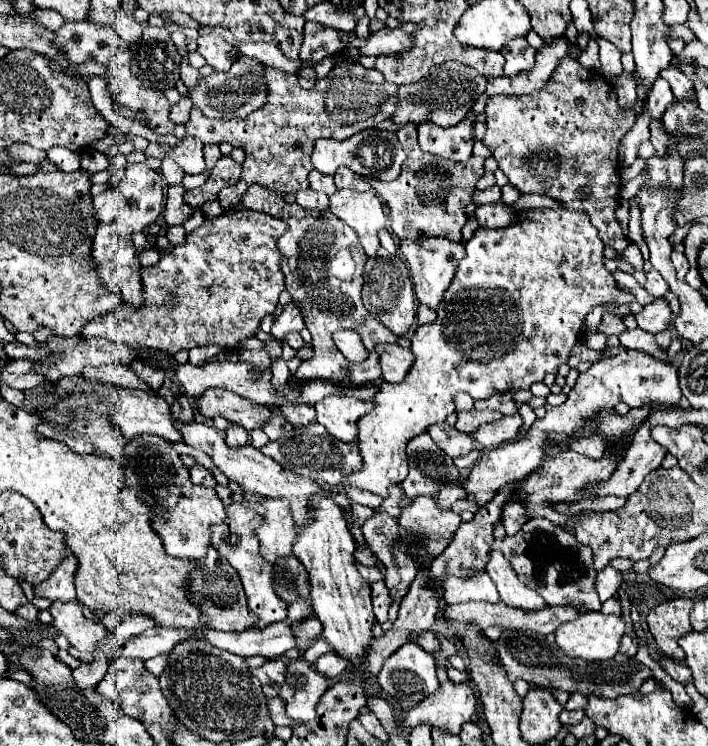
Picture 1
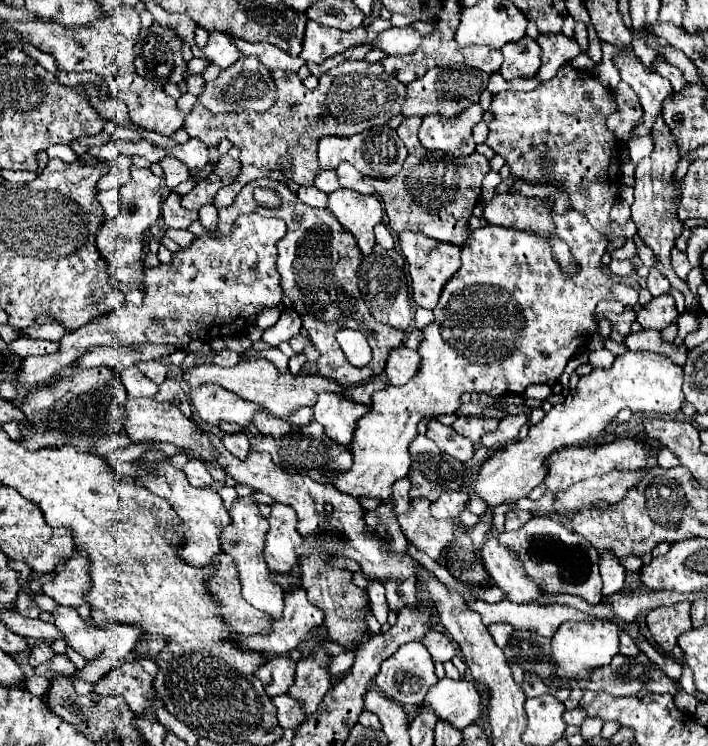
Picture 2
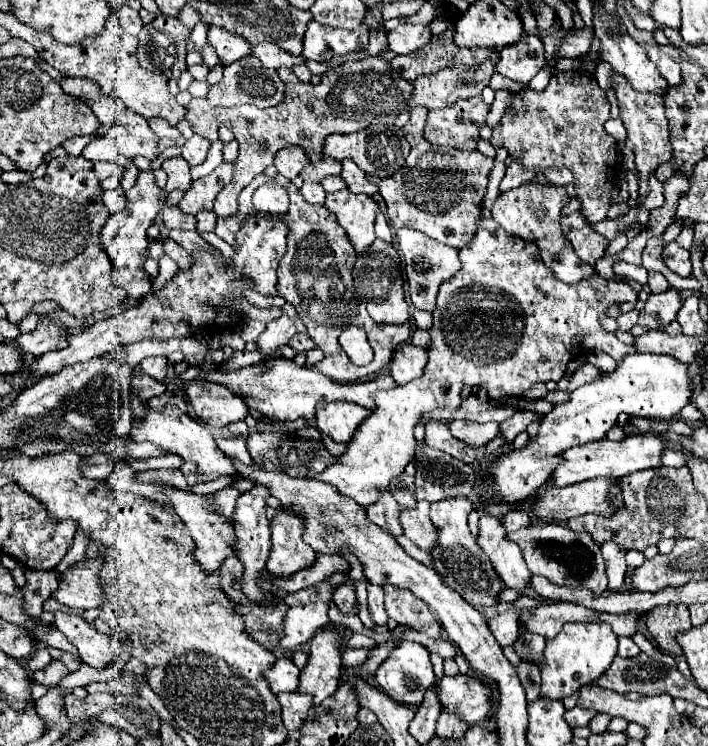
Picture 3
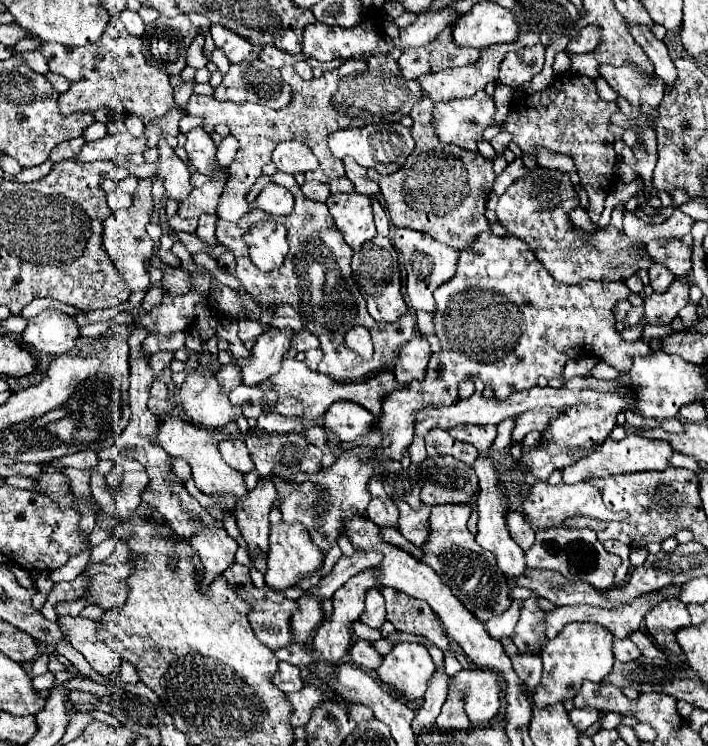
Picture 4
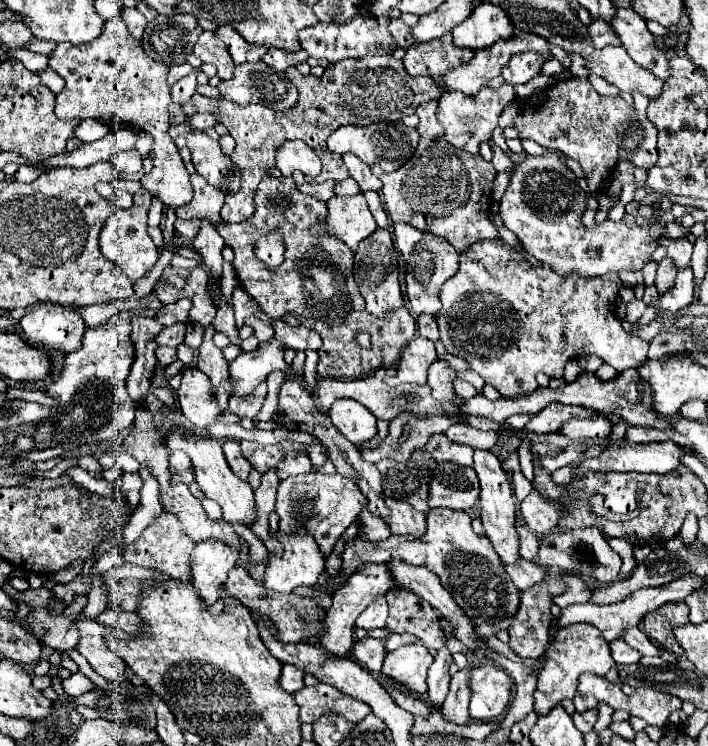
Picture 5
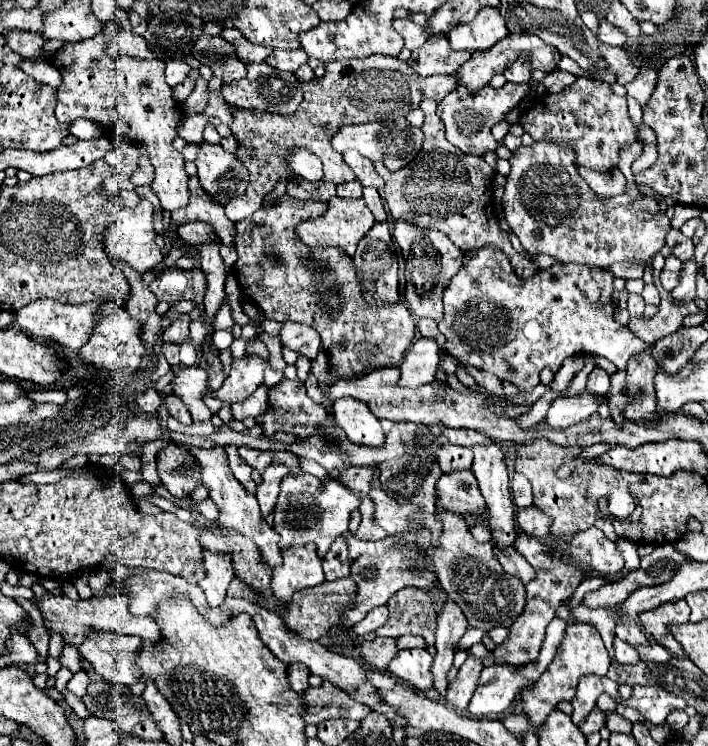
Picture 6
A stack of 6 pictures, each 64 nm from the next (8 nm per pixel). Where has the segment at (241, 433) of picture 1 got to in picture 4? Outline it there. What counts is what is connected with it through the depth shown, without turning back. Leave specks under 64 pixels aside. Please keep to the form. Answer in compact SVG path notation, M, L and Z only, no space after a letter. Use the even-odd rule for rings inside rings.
M240 438L222 440L222 442L218 444L218 448L220 448L220 454L222 454L224 462L230 464L232 468L236 468L238 472L246 474L246 472L254 470L254 462L250 460L250 454L248 454L248 450L246 450L244 440L240 440Z

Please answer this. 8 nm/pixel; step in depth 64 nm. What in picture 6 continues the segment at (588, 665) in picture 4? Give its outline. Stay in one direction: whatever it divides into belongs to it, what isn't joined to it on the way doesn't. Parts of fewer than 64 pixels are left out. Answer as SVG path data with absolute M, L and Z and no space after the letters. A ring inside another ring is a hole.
M568 624L564 640L560 642L554 660L544 670L544 674L534 684L534 688L530 692L524 692L524 712L526 712L526 718L530 720L530 724L534 728L540 726L558 702L574 698L578 680L582 674L604 676L608 672L610 662L612 662L612 658L610 658L608 650L606 650L606 646L604 646L604 642L602 642L602 638L594 626L590 626L590 624Z

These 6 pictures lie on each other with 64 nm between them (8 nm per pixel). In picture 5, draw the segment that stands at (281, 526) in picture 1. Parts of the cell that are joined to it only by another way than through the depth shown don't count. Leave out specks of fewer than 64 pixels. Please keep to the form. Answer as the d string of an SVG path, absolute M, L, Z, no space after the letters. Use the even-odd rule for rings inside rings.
M274 532L276 538L282 544L282 556L270 556L266 574L264 574L264 586L268 590L280 592L280 594L290 594L296 586L314 586L324 570L324 556L316 548L316 542L308 534L282 534Z

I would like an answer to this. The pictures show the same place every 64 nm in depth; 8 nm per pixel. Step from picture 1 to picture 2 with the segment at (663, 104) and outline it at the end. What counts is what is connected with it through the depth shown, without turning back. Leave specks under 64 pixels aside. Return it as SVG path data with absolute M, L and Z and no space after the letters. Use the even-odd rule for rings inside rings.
M618 50L614 58L616 66L620 68L620 76L624 82L632 86L638 94L640 104L644 108L644 116L652 116L652 124L656 120L656 112L662 110L662 104L668 96L672 96L672 86L656 72L648 72L632 50Z

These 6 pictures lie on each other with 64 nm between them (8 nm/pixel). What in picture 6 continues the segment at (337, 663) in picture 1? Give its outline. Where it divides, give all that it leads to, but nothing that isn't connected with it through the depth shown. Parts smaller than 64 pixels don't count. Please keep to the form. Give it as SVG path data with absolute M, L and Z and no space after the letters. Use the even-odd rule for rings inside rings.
M374 638L372 642L364 642L358 648L360 658L374 670L384 670L396 652L398 648L394 638Z

